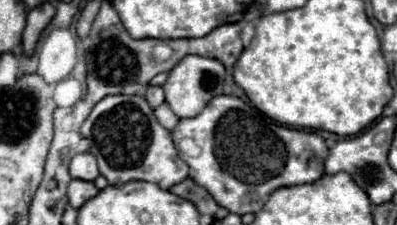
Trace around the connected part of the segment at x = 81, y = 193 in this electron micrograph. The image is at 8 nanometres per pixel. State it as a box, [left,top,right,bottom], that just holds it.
[67,179,99,209]

